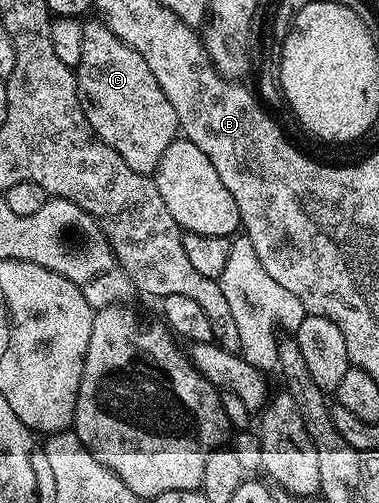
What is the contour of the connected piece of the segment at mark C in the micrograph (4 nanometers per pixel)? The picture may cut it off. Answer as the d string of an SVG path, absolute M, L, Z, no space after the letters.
M99 18L86 19L83 23L83 54L79 57L75 69L77 77L77 93L85 111L87 122L100 140L107 142L131 170L152 177L157 171L159 158L163 158L163 150L178 139L177 115L175 106L167 102L167 94L159 90L159 82L155 82L155 74L147 67L147 62L139 58L139 54L127 42L123 42Z

